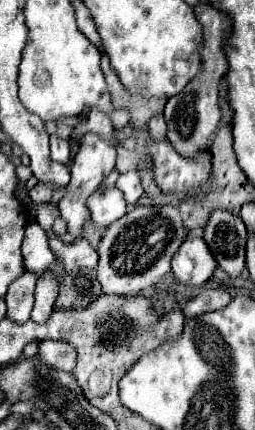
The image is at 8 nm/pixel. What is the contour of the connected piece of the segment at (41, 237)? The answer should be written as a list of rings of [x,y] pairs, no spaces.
[[[31,221],[25,229],[23,257],[25,257],[25,267],[35,275],[43,273],[43,263],[49,265],[53,261],[53,251],[47,245],[47,235],[35,221]]]

